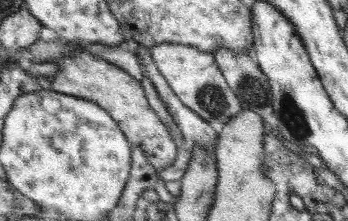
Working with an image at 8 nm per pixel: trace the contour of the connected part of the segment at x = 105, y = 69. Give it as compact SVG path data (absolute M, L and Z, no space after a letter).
M78 40L69 41L66 55L62 59L52 61L58 65L59 70L51 77L49 90L92 100L105 108L113 116L113 119L117 120L130 143L142 147L150 165L156 169L156 173L159 175L159 171L172 166L177 159L178 147L174 143L172 132L149 106L149 100L146 99L145 90L140 81L134 79L129 72L124 71L117 64L84 51L83 44L84 42Z

